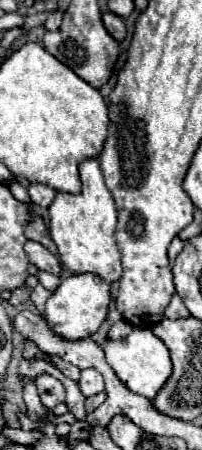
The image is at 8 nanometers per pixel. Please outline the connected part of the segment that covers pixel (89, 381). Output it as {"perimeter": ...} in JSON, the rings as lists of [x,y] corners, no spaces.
{"perimeter":[[[83,369],[81,371],[81,379],[79,379],[79,389],[85,397],[97,395],[103,391],[103,377],[99,371],[95,369]]]}

